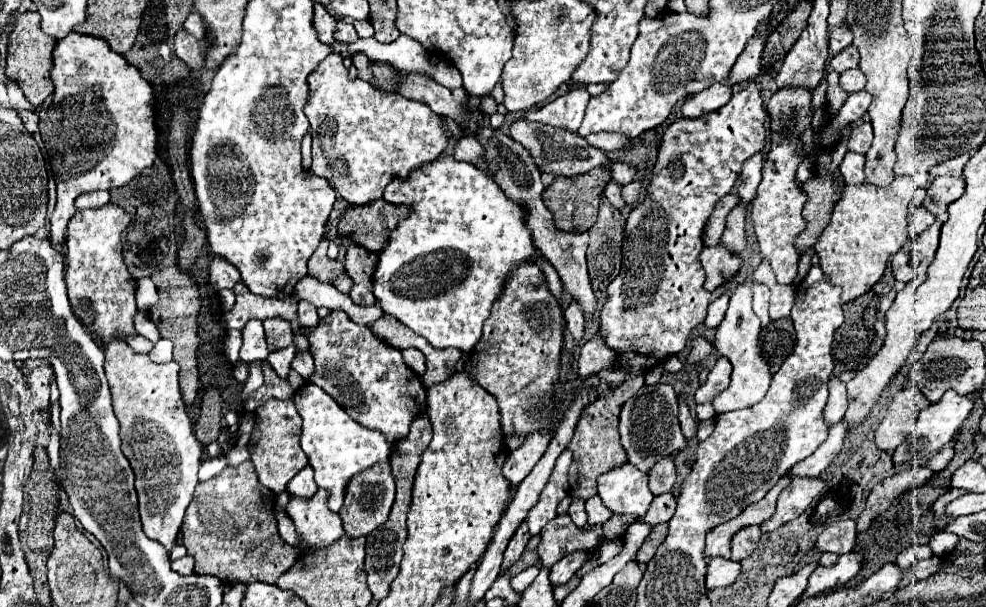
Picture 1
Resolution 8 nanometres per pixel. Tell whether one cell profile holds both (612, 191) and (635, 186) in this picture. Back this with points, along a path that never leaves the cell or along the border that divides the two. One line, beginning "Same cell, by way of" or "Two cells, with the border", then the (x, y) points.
Two cells, with the border (622, 186), (621, 195), (623, 196), (626, 205)

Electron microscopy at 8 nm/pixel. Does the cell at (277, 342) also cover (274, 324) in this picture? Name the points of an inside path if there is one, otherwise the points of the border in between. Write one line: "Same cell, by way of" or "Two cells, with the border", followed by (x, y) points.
Same cell, by way of (276, 335)

